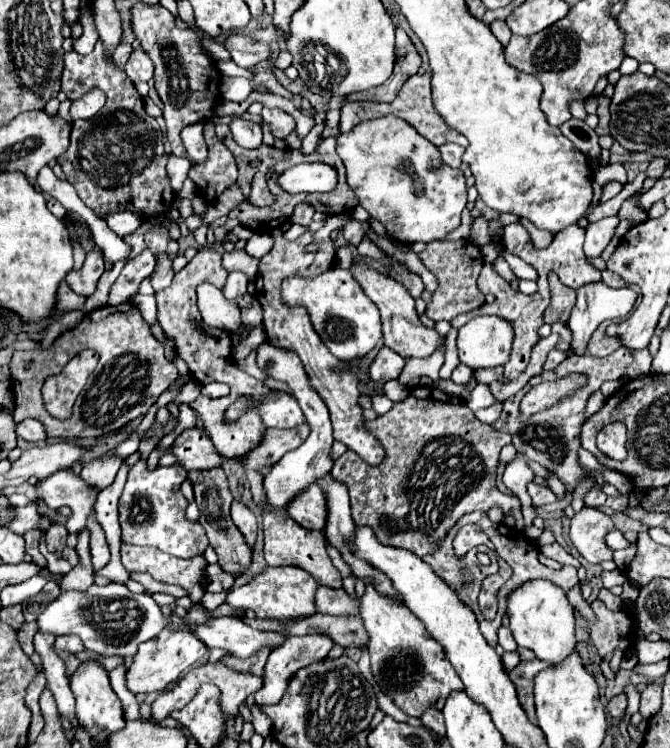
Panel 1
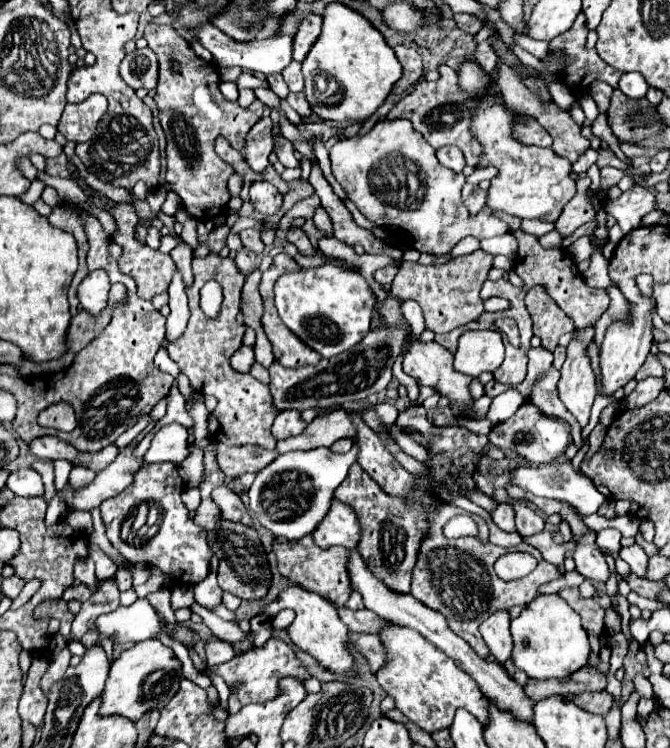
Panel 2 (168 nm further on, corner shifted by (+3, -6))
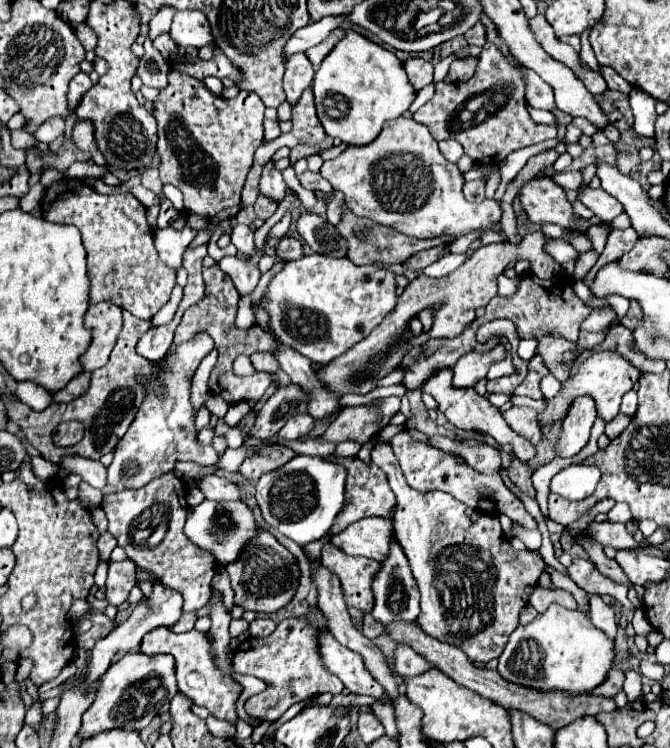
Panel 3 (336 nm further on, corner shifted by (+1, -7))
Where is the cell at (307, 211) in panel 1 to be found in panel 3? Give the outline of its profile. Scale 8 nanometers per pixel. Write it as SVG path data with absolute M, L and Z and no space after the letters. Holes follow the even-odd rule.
M281 237L275 245L275 253L283 261L295 261L303 255L303 247L295 237Z

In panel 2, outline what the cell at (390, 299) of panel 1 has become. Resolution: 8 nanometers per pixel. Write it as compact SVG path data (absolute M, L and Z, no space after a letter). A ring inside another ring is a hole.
M409 334L407 342L405 342L405 348L401 352L401 358L403 358L403 372L413 376L415 380L419 380L421 386L435 386L439 394L447 396L451 402L457 402L459 406L467 406L471 402L469 390L467 390L471 378L455 372L453 354L447 348L443 348L441 344L437 344L435 340L433 342L421 342L419 338L413 338Z

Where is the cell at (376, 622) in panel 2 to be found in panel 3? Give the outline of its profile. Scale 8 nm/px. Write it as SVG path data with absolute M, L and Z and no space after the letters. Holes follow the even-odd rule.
M391 623L389 625L389 635L395 641L403 641L405 645L413 647L417 653L421 653L429 663L433 663L437 669L441 669L447 677L451 677L455 683L479 693L485 699L491 699L493 703L505 707L505 709L517 709L517 711L525 711L527 715L533 715L533 719L547 723L549 727L553 727L555 731L573 723L579 717L587 717L587 715L597 715L601 711L615 711L617 705L613 699L607 697L597 697L597 695L583 695L577 699L571 699L567 693L563 691L535 691L535 689L527 689L515 683L509 683L505 679L501 679L501 675L497 671L487 671L483 667L475 667L469 663L469 659L465 657L465 653L449 643L439 643L437 639L425 635L425 631L419 629L417 623Z

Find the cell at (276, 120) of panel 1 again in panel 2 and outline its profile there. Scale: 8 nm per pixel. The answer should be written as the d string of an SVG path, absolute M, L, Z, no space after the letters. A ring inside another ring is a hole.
M283 134L273 136L273 150L275 150L279 162L281 162L285 168L299 166L299 160L293 156L293 144L291 144Z

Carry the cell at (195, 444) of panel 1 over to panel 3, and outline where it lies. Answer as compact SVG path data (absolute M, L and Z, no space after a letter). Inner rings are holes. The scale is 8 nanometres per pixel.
M271 445L271 447L265 447L261 449L257 455L245 459L239 467L239 473L249 479L249 481L255 481L259 479L261 475L269 473L269 471L275 471L277 467L283 467L289 459L293 459L297 453L293 449L287 449L287 447L281 447L281 445Z

